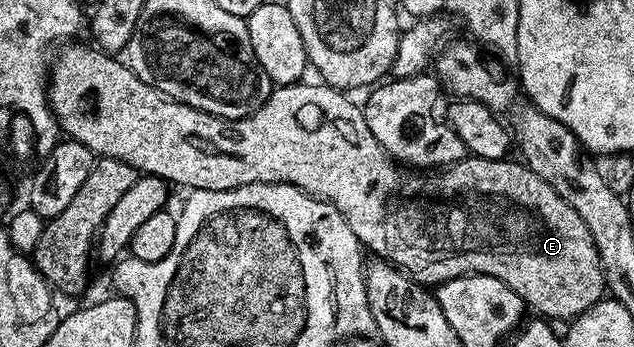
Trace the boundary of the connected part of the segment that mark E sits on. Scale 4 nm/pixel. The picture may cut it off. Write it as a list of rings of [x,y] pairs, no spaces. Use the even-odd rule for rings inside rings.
[[[66,43],[61,46],[58,58],[53,58],[52,64],[48,69],[48,104],[50,110],[54,112],[54,117],[58,121],[59,130],[69,140],[78,141],[84,147],[88,147],[98,157],[111,157],[120,159],[128,163],[139,174],[148,177],[159,177],[164,182],[174,185],[187,185],[187,190],[207,189],[208,191],[228,191],[241,185],[294,185],[302,189],[305,193],[310,193],[314,197],[319,197],[321,201],[327,201],[340,215],[344,215],[344,223],[352,227],[352,235],[367,250],[374,252],[375,258],[389,261],[395,269],[401,269],[403,273],[409,275],[417,284],[423,287],[437,287],[446,281],[451,281],[457,277],[467,277],[473,273],[480,275],[492,275],[500,279],[516,295],[520,295],[523,306],[535,309],[535,314],[543,318],[551,319],[555,317],[563,323],[578,317],[581,313],[588,311],[598,301],[601,301],[607,292],[606,276],[602,273],[600,255],[596,251],[596,243],[584,227],[584,219],[576,215],[576,211],[567,201],[560,199],[536,171],[532,171],[521,160],[503,159],[484,159],[468,155],[463,161],[457,161],[451,165],[444,165],[441,169],[433,171],[411,171],[403,167],[394,158],[387,155],[384,147],[372,135],[372,131],[366,122],[366,114],[363,106],[353,101],[353,96],[347,95],[343,90],[336,89],[332,85],[317,83],[318,85],[306,85],[307,83],[295,83],[293,85],[279,85],[271,92],[270,97],[252,115],[241,117],[239,121],[229,121],[226,117],[217,117],[211,113],[200,111],[191,105],[185,105],[179,101],[174,101],[171,97],[166,97],[159,89],[144,83],[130,70],[129,64],[118,62],[117,56],[111,55],[97,47],[86,45],[74,45],[78,43]]]

